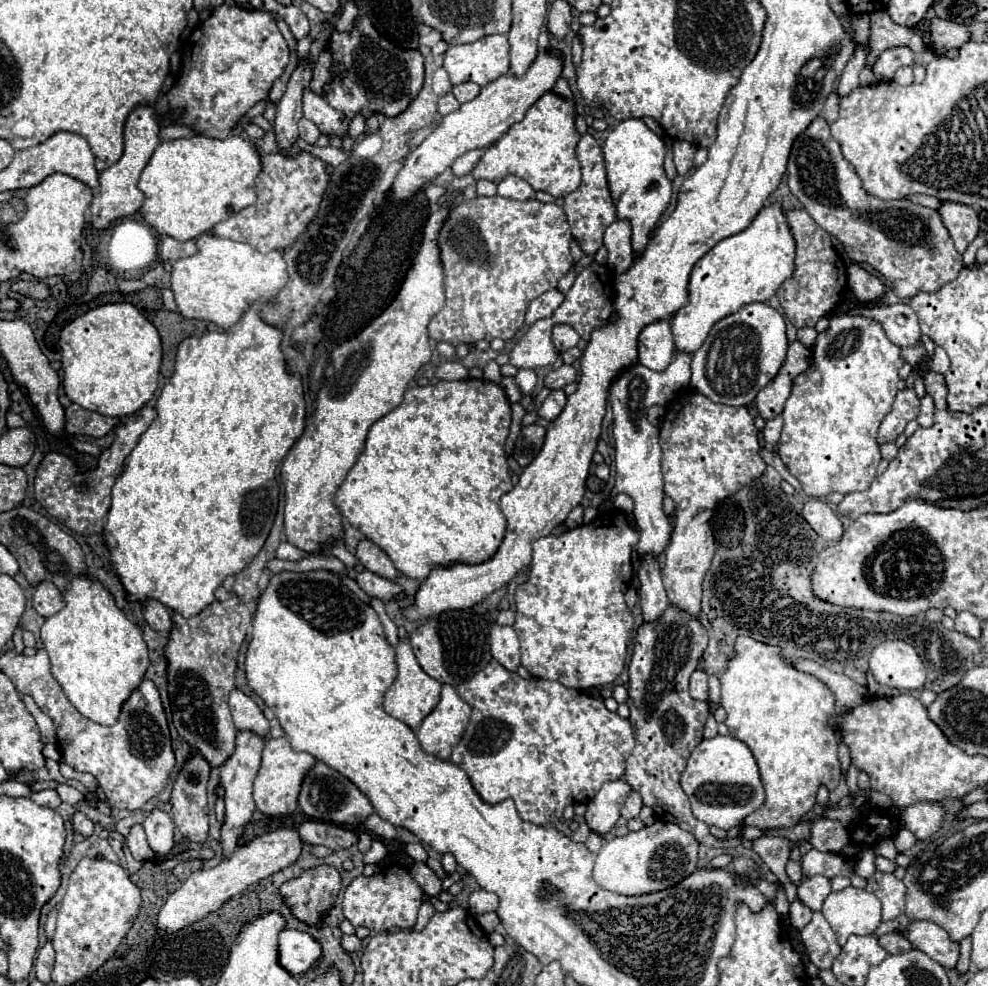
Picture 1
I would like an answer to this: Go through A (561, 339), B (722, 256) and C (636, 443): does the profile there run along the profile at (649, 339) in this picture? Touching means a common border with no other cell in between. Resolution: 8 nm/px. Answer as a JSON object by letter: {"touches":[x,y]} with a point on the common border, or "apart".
{"A":"apart","B":{"touches":[672,336]},"C":{"touches":[655,369]}}

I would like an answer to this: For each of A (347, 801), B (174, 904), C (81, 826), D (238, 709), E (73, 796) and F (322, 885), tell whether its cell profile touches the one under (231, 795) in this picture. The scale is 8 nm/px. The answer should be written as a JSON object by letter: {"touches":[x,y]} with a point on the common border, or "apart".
{"A":"apart","B":{"touches":[233,853]},"C":"apart","D":{"touches":[252,733]},"E":"apart","F":"apart"}

